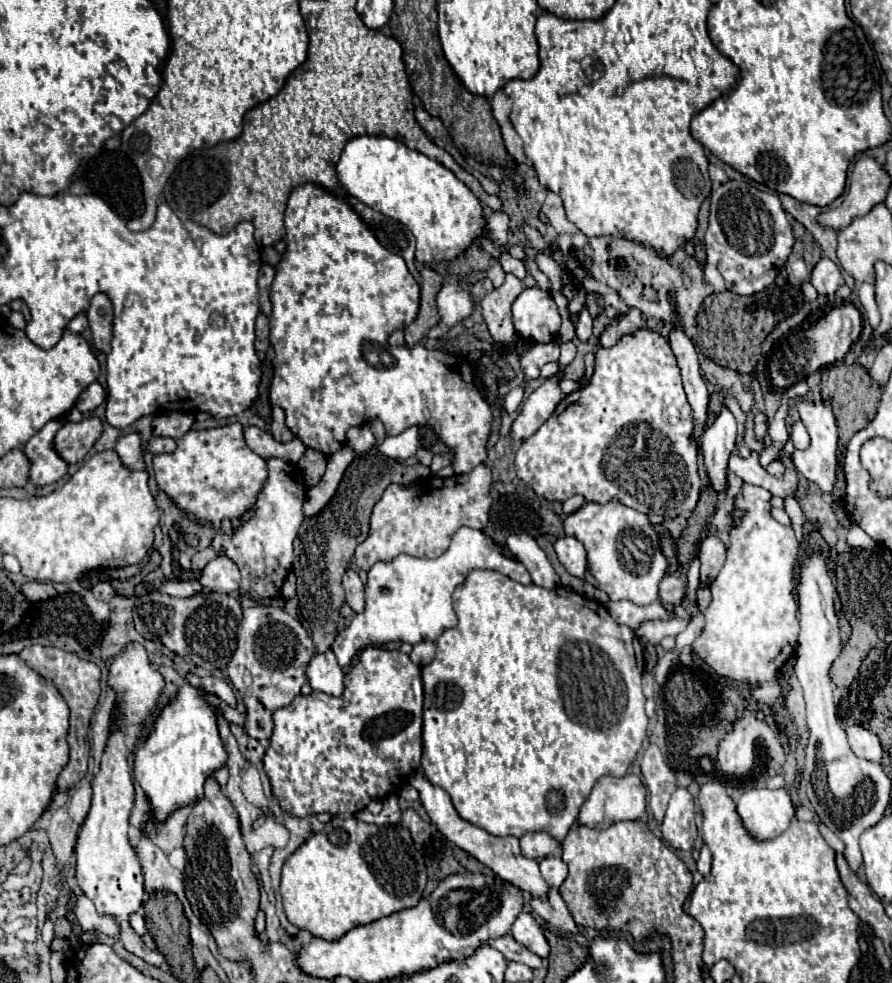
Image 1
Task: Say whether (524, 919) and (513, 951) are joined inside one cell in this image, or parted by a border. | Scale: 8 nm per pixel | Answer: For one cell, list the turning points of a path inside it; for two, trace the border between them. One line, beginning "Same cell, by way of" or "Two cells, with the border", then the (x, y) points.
Two cells, with the border (510, 935), (518, 944), (521, 944), (524, 948), (527, 948), (542, 959)

